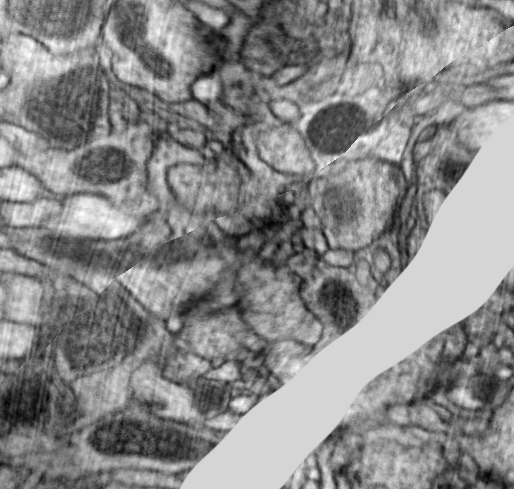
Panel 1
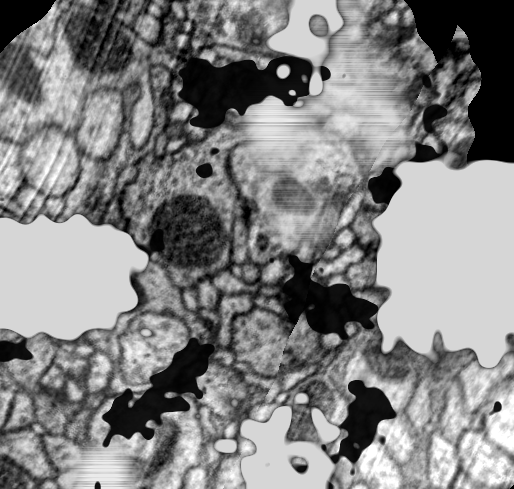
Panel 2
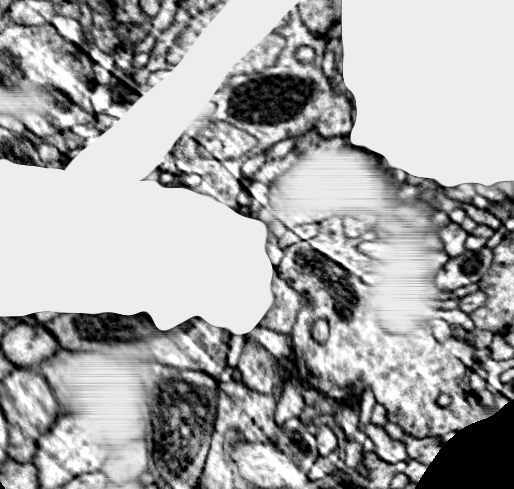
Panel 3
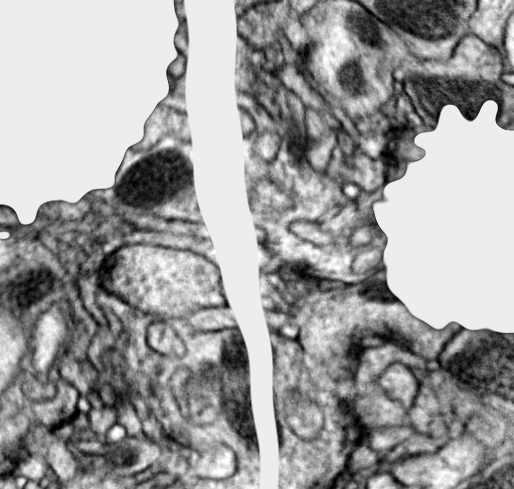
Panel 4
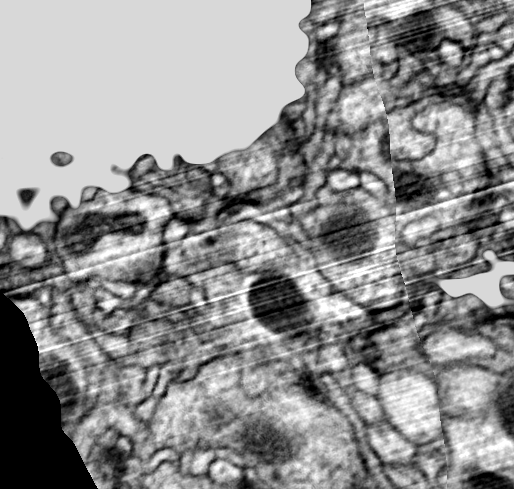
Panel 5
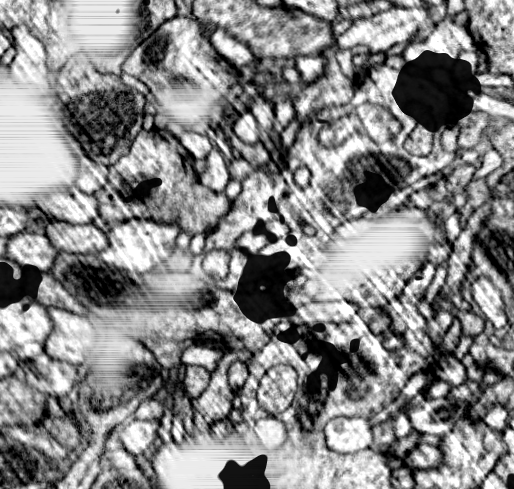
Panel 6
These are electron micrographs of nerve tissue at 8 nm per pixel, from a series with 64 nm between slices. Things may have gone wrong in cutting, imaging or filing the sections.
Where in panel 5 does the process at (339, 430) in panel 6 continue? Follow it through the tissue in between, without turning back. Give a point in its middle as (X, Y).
(485, 130)

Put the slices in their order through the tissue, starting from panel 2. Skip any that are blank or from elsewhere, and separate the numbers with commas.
2, 5, 1, 3, 4, 6

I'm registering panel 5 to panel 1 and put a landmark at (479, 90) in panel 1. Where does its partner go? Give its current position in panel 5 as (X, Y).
(370, 419)

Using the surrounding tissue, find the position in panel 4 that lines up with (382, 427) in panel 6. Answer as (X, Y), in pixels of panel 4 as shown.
(176, 458)

